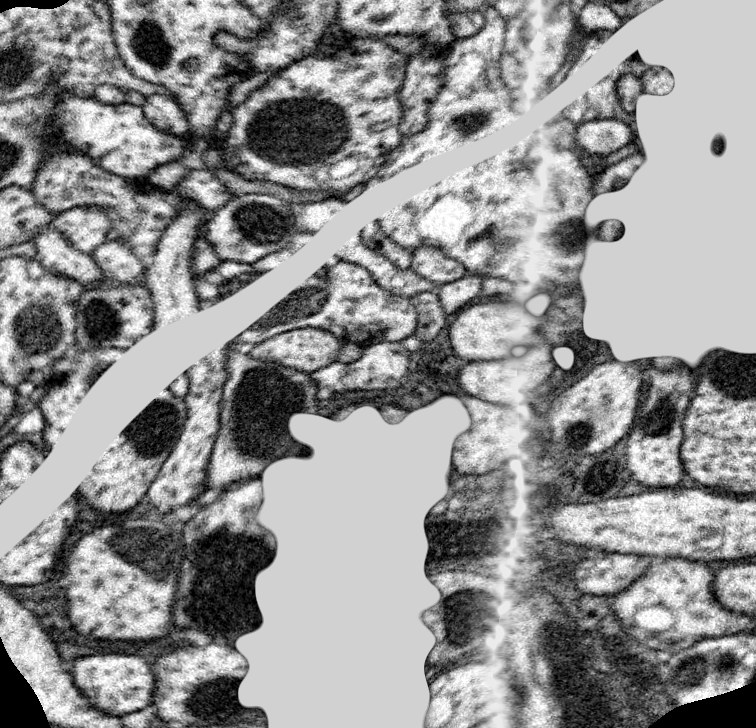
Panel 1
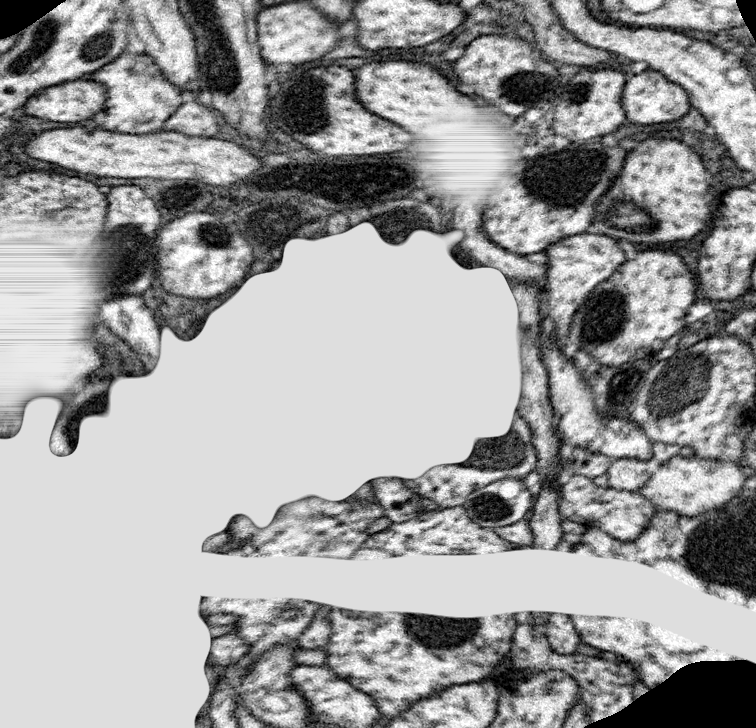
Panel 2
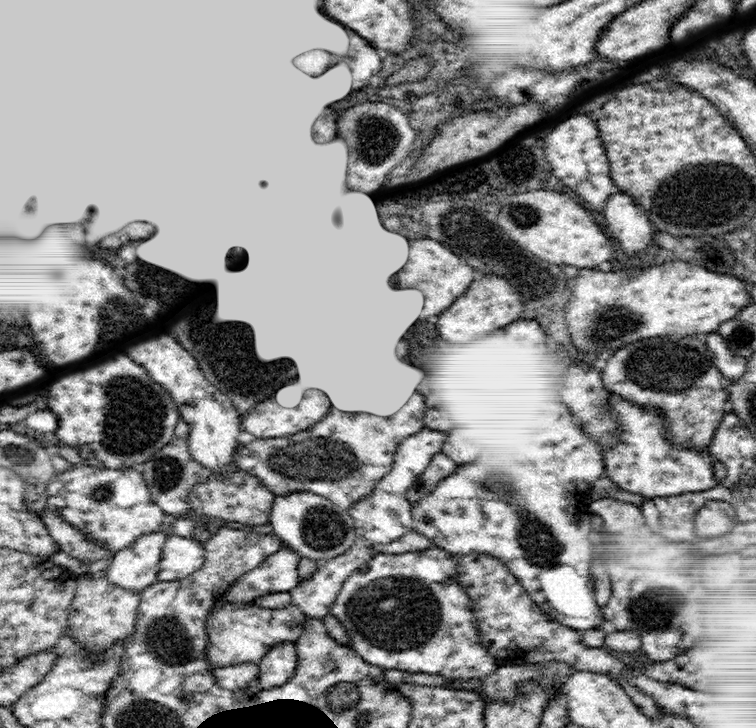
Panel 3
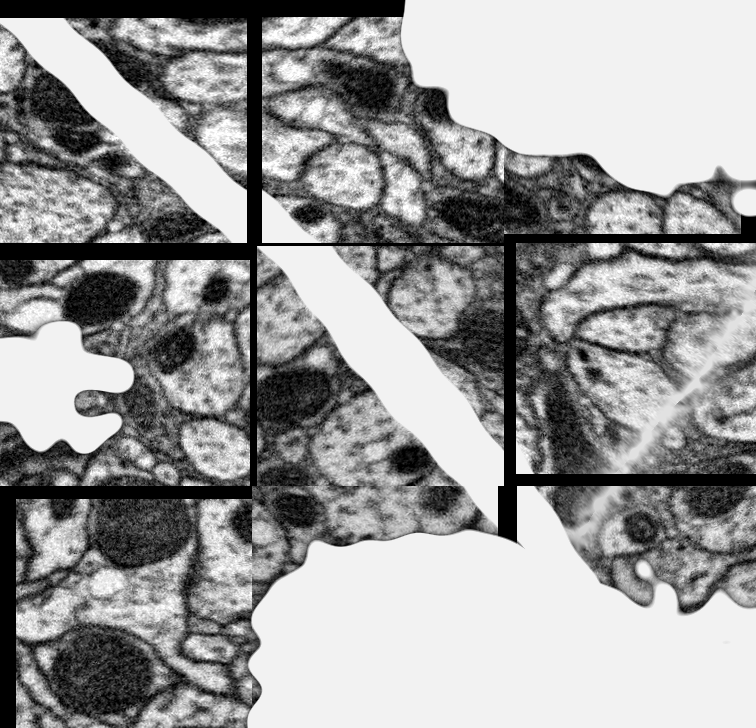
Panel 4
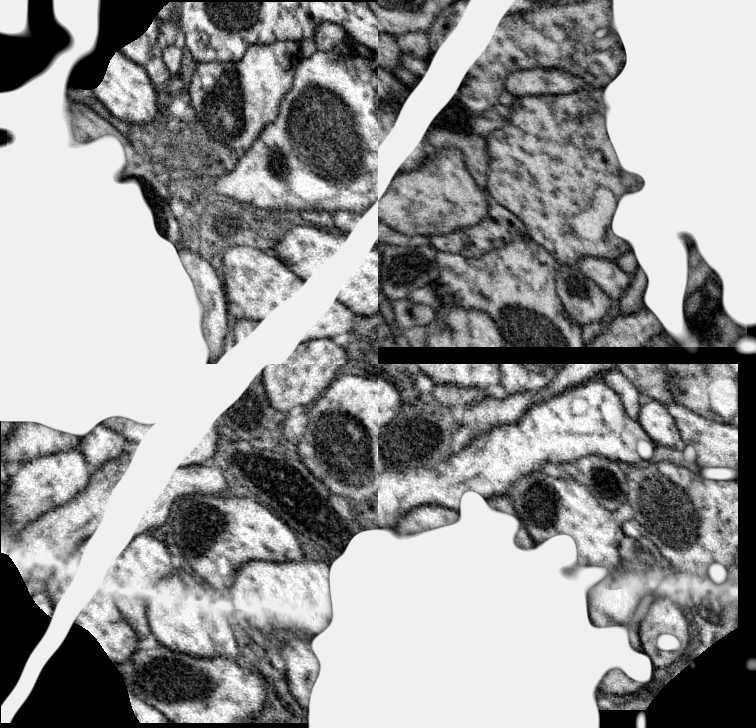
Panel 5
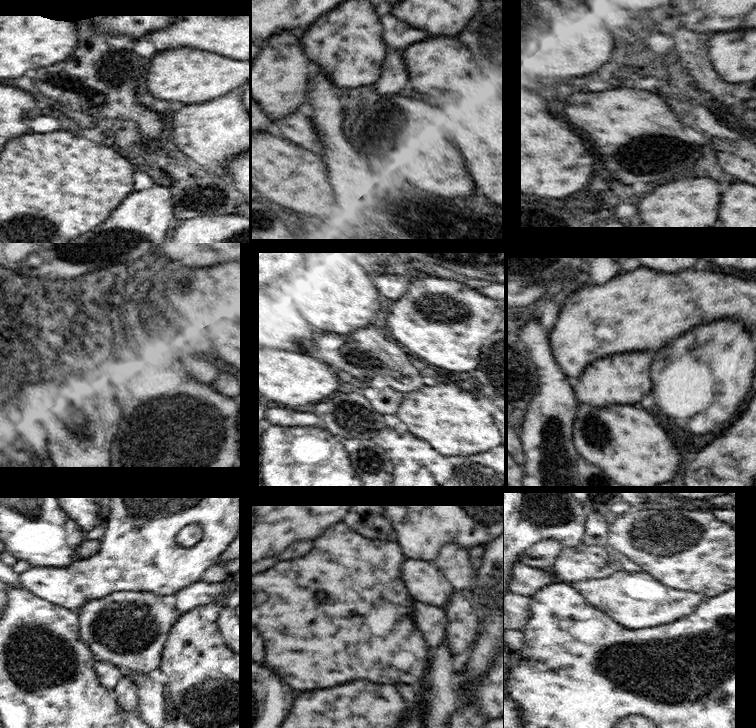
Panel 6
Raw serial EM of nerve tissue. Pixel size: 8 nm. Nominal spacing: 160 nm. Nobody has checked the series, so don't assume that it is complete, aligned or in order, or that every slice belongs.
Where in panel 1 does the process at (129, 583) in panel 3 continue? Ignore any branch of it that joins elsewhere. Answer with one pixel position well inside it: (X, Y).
(53, 253)

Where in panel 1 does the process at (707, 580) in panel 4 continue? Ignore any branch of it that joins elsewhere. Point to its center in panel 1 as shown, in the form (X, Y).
(7, 216)

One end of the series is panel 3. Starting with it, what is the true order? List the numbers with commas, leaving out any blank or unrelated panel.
3, 1, 2, 5, 6, 4

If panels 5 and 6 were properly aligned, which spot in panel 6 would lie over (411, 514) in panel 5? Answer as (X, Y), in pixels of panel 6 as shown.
(551, 331)

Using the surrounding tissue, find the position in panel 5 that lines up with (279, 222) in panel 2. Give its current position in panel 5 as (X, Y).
(244, 405)

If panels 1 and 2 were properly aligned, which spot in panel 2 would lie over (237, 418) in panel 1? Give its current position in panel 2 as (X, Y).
(525, 313)

